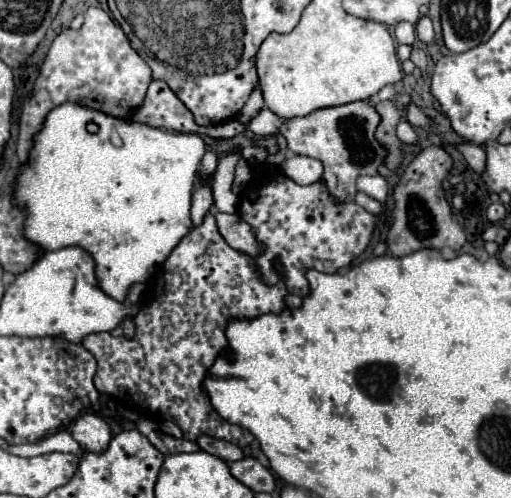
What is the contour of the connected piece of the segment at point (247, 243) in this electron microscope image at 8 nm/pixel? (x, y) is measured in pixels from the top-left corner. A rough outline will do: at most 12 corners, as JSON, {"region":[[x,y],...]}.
{"region":[[236,213],[216,215],[218,231],[246,255],[258,255],[250,225]]}

